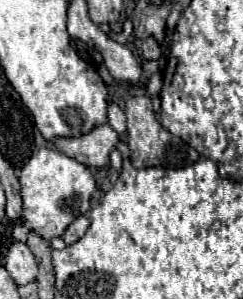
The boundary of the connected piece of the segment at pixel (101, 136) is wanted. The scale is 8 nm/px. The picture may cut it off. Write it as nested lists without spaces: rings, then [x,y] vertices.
[[[99,125],[91,133],[75,139],[55,139],[53,147],[67,157],[77,159],[89,169],[103,169],[109,165],[109,153],[121,143],[121,135],[111,125]]]

